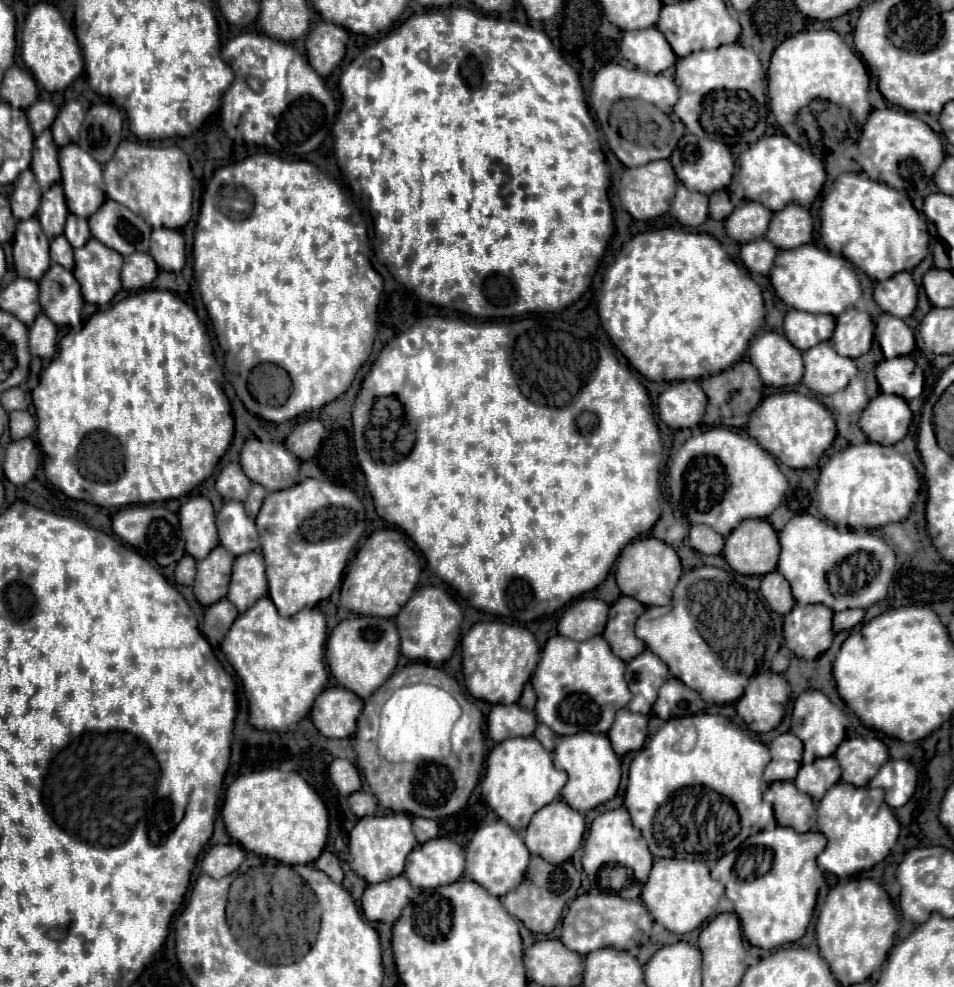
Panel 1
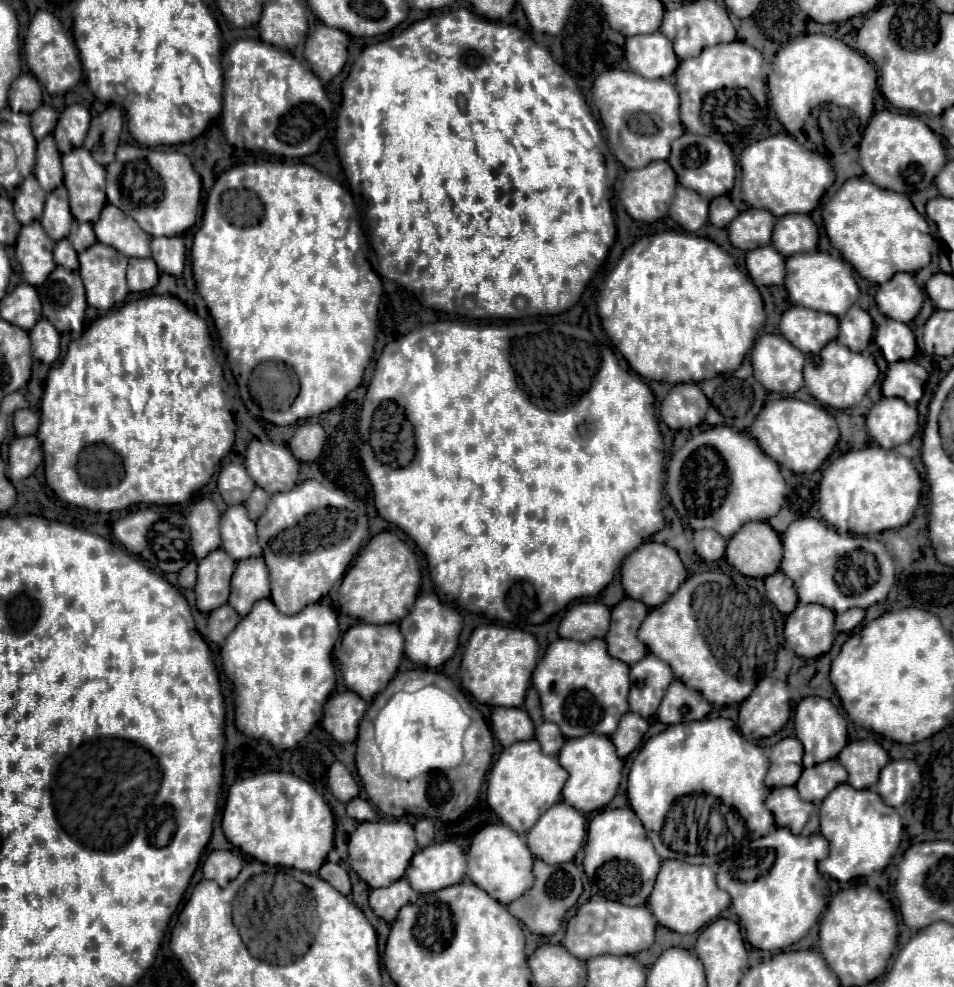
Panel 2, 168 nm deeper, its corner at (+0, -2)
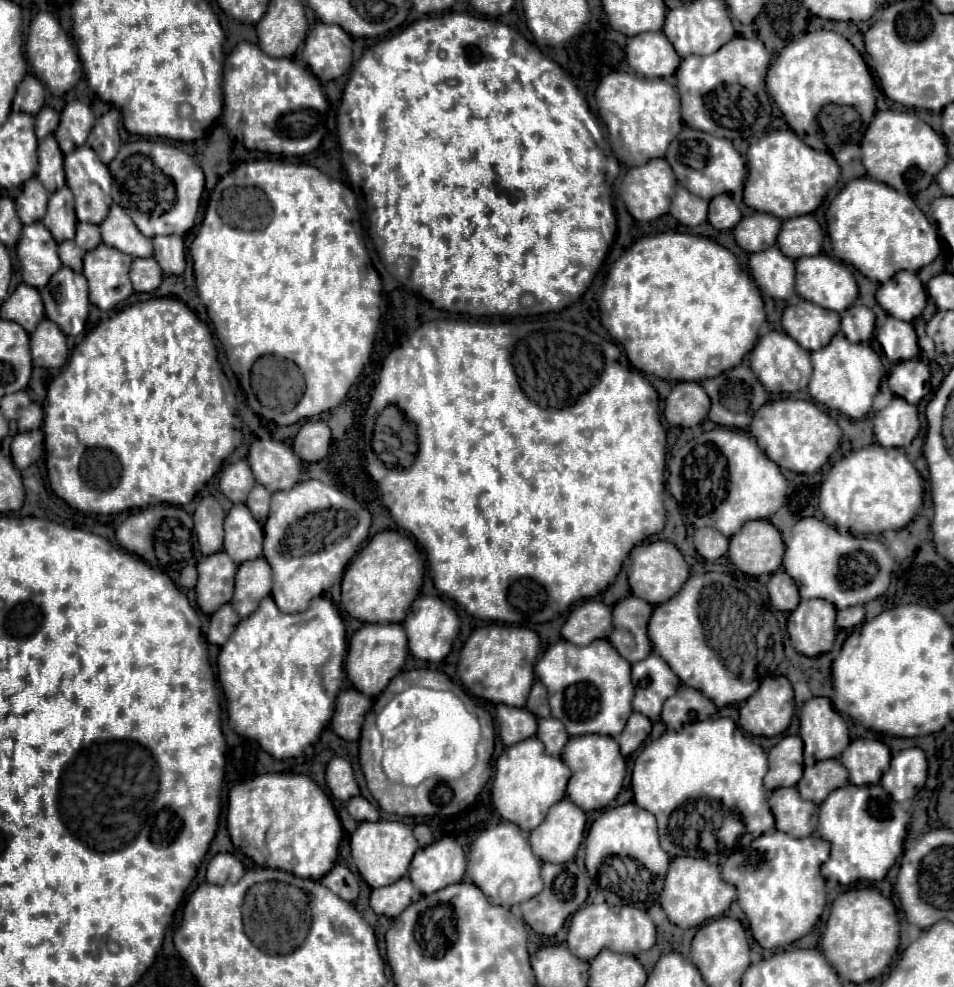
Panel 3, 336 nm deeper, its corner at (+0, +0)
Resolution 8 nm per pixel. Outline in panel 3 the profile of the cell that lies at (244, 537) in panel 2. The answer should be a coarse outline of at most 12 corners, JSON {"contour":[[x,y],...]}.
{"contour":[[245,504],[225,516],[223,550],[235,564],[263,554],[263,528]]}

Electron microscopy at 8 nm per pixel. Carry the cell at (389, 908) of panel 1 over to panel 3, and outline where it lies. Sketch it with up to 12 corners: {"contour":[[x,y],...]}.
{"contour":[[405,876],[371,892],[375,914],[395,918],[417,896]]}

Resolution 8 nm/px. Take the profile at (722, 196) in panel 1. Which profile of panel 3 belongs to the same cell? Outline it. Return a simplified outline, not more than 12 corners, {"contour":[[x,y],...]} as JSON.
{"contour":[[729,194],[709,202],[709,224],[731,230],[741,210]]}

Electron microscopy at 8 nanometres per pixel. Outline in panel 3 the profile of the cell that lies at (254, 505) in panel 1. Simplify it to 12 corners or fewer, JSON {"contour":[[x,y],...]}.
{"contour":[[255,484],[249,492],[247,506],[257,518],[265,522],[271,502],[271,492]]}

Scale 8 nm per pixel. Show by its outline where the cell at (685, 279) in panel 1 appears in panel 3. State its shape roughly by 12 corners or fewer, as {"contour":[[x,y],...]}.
{"contour":[[672,230],[609,270],[599,310],[631,366],[701,382],[765,322],[727,248]]}

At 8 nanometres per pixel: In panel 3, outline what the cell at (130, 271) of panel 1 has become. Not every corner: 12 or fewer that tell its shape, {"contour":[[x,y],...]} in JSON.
{"contour":[[135,258],[131,282],[135,292],[153,292],[161,284],[155,258]]}

